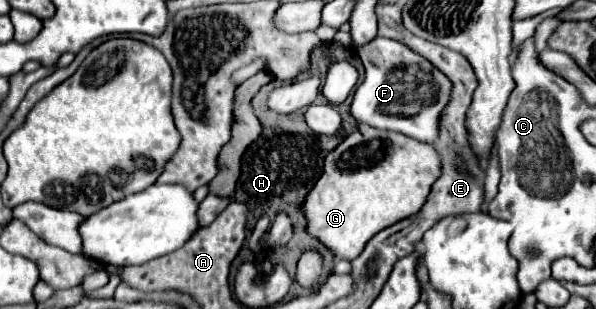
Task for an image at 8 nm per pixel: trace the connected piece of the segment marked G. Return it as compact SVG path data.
M361 123L357 131L349 133L345 141L325 157L323 175L319 177L319 181L315 183L315 187L311 189L311 193L303 203L303 213L307 217L307 231L321 243L325 243L337 259L353 261L355 257L359 257L365 243L381 229L391 227L393 223L419 213L439 175L441 175L441 157L437 155L431 143L427 145L417 139L413 141L397 131L381 131Z

